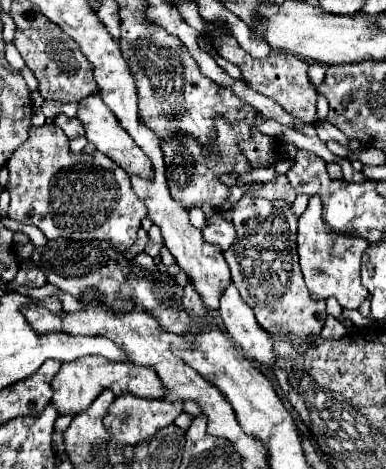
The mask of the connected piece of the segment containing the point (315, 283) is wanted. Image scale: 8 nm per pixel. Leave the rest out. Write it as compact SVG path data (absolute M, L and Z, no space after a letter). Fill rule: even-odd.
M309 199L307 211L299 219L297 253L305 283L315 301L335 297L343 309L359 309L359 305L367 297L367 289L361 285L359 275L361 255L367 247L367 241L361 241L361 237L341 237L339 233L331 233L331 229L327 229L321 219L321 199Z

